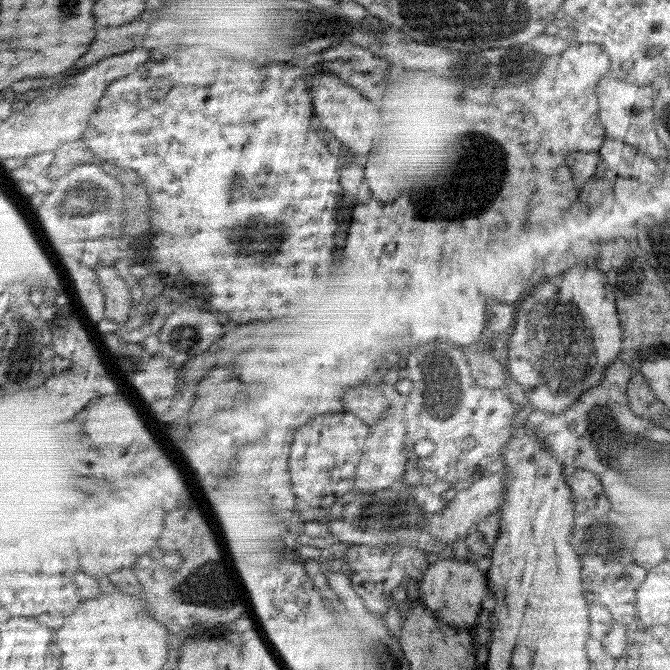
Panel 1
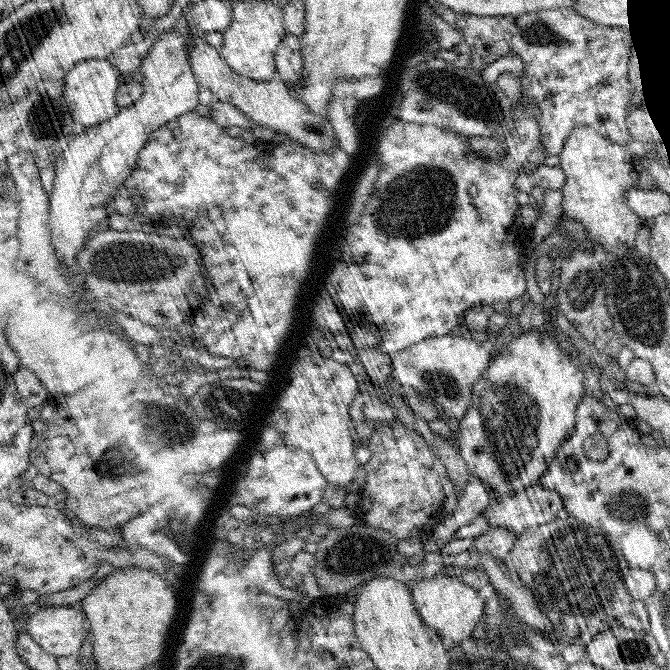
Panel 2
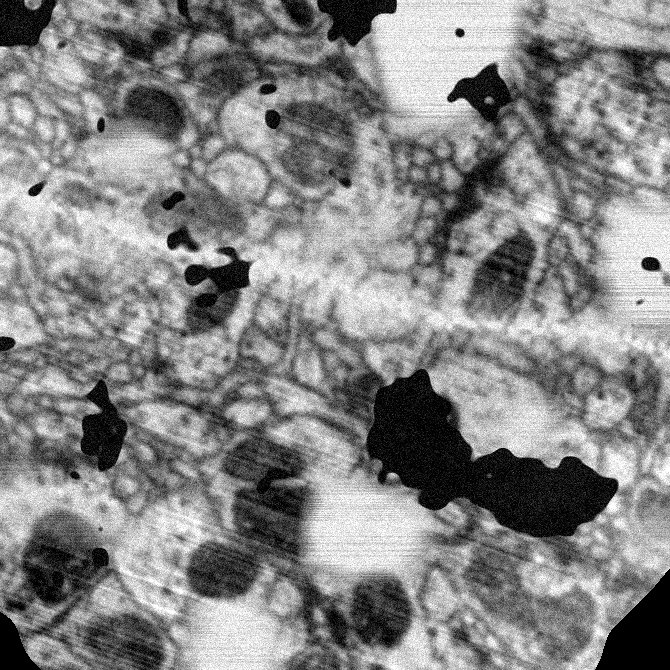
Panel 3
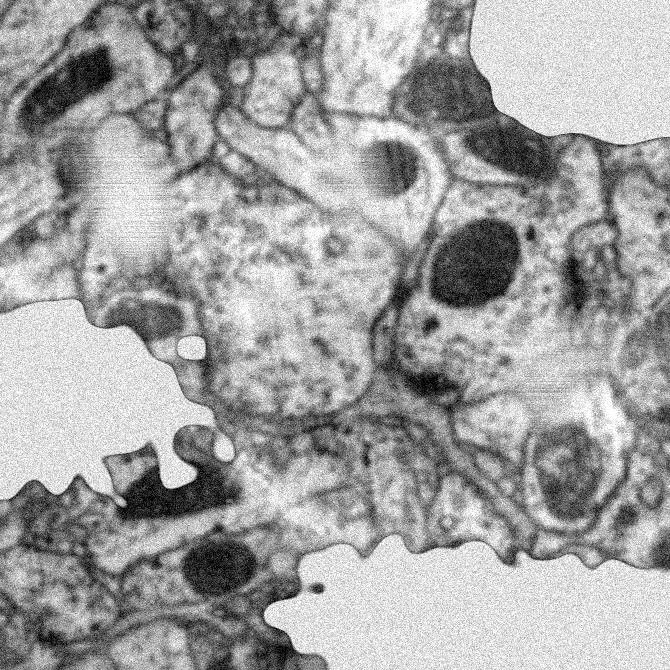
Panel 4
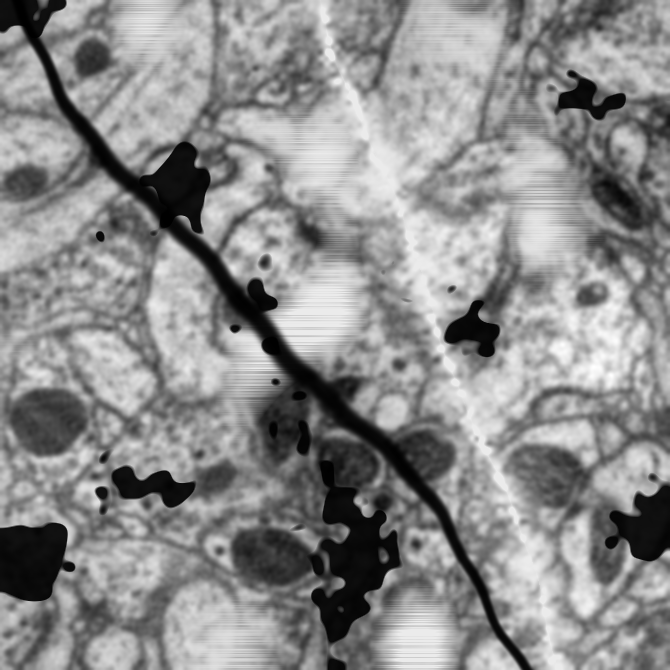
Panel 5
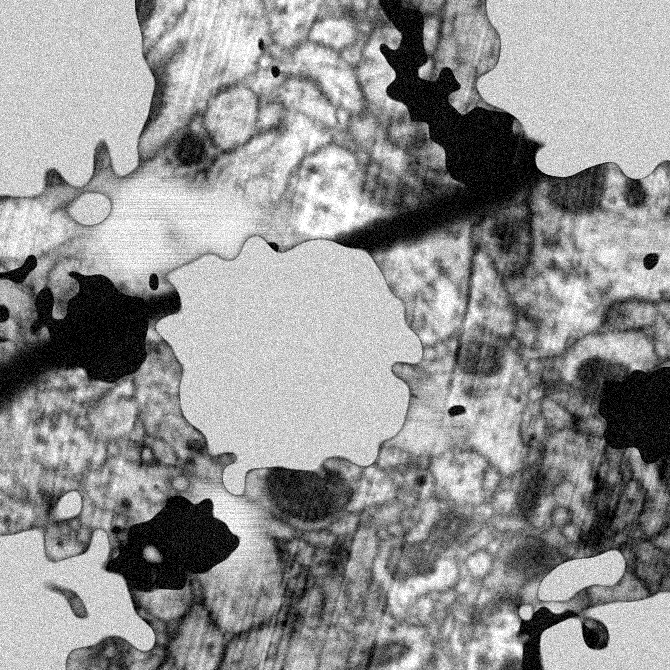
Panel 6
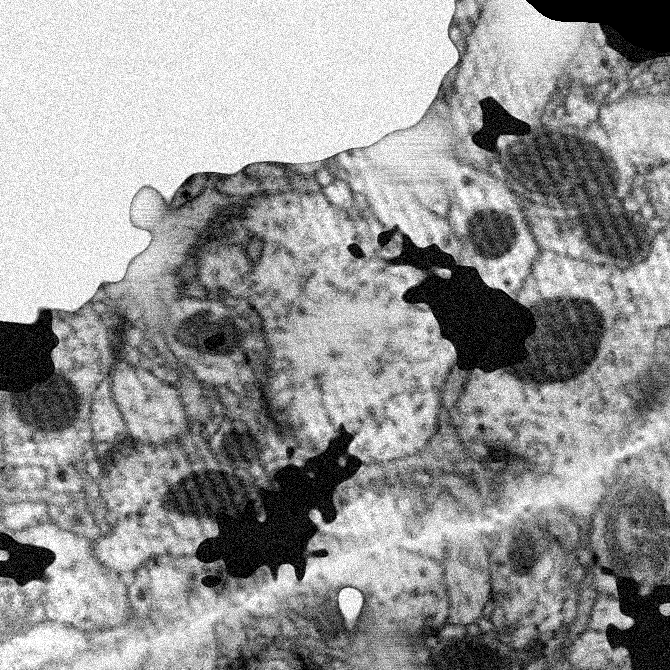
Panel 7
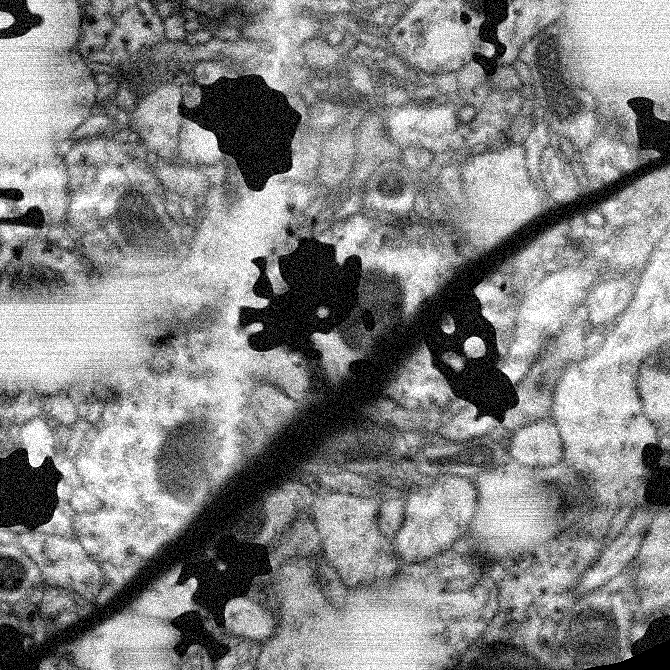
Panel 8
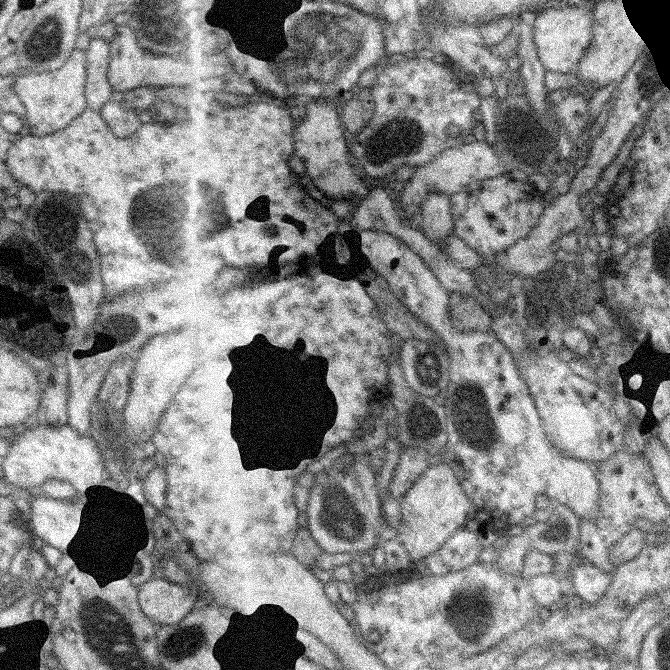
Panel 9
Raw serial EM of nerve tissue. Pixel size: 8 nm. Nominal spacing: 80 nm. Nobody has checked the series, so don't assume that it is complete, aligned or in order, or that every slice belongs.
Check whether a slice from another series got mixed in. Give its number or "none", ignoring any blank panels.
3

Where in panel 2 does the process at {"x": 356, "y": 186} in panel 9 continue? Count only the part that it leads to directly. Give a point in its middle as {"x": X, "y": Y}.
{"x": 444, "y": 369}

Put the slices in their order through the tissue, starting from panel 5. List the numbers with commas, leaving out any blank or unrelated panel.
5, 6, 2, 4, 7, 9, 1, 8

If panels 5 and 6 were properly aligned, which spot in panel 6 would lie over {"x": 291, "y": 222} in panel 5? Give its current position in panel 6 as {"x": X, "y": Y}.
{"x": 357, "y": 175}

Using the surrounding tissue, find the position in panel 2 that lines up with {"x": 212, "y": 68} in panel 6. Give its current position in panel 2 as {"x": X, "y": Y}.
{"x": 72, "y": 45}

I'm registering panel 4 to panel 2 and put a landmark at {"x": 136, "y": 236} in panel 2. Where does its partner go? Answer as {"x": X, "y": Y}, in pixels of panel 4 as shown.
{"x": 160, "y": 290}

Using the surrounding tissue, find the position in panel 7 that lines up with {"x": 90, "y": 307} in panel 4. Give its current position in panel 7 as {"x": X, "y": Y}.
{"x": 176, "y": 311}

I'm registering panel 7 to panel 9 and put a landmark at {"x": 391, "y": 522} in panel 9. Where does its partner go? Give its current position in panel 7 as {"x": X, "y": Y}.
{"x": 164, "y": 373}

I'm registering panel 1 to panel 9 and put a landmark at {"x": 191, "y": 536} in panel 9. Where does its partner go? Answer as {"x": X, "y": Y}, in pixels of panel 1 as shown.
{"x": 170, "y": 59}

